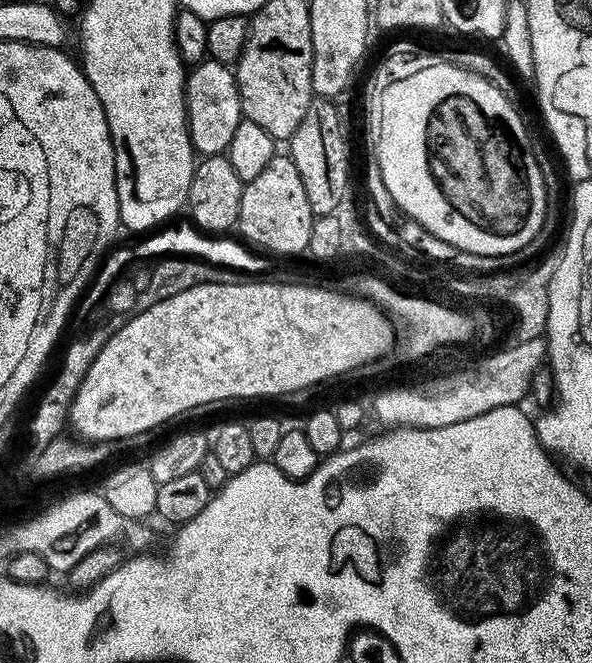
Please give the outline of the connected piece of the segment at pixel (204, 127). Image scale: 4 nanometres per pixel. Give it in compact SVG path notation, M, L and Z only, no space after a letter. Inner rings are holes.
M205 58L187 73L184 101L188 111L188 133L193 149L201 157L227 153L230 138L234 138L234 130L238 130L242 119L235 71L227 64Z

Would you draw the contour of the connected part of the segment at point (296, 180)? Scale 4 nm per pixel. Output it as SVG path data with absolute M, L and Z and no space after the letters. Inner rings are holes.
M272 156L266 170L262 170L258 178L245 183L238 232L250 243L272 252L285 252L288 256L303 253L310 242L313 219L310 202L306 202L306 186L302 186L298 166L294 166L291 156Z

